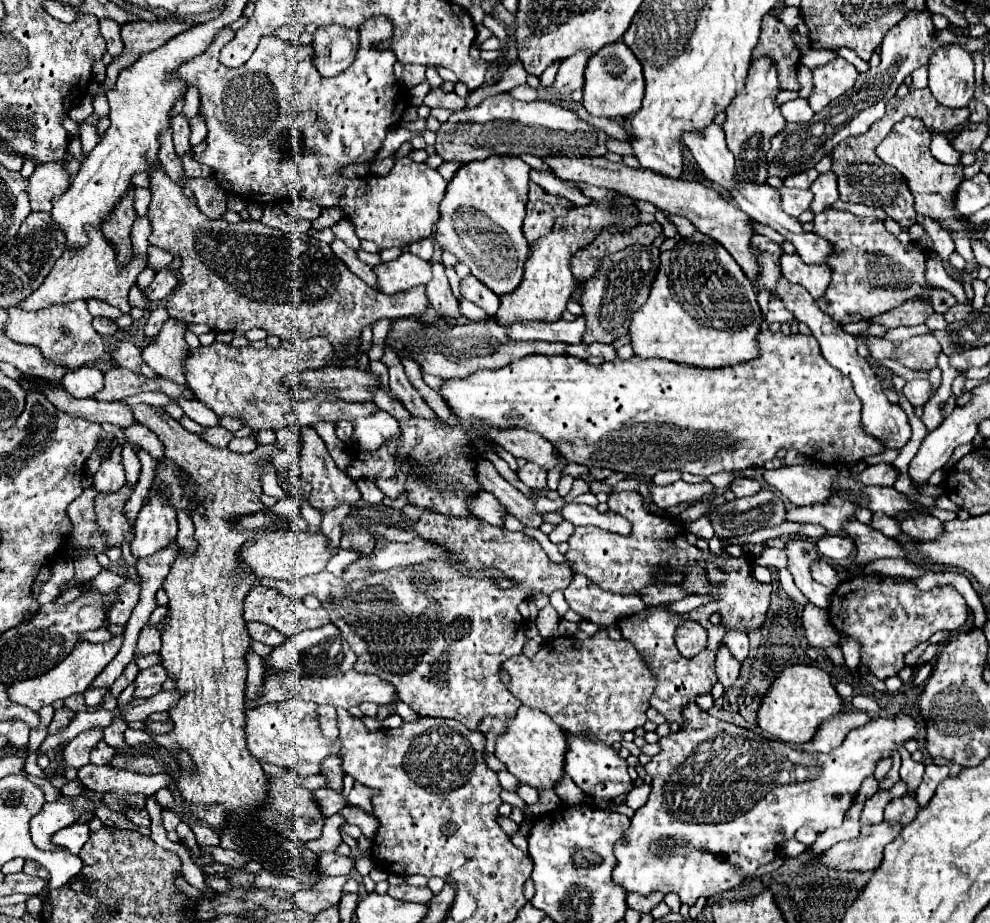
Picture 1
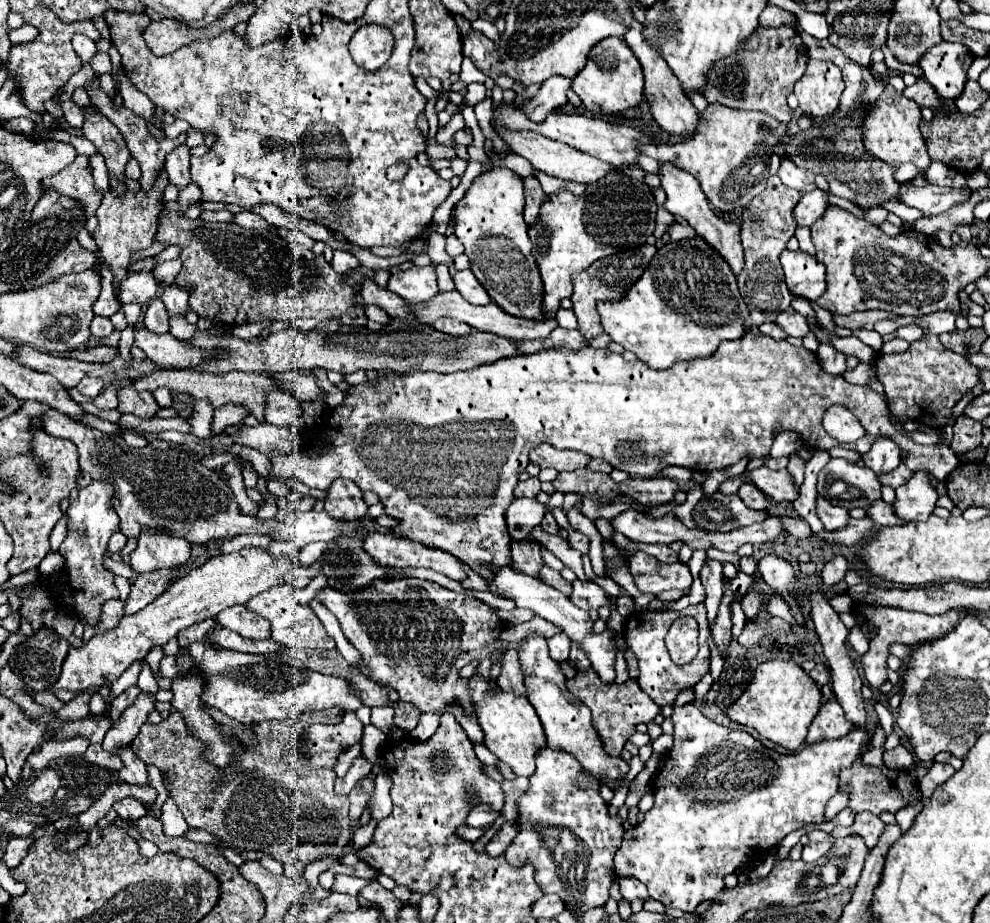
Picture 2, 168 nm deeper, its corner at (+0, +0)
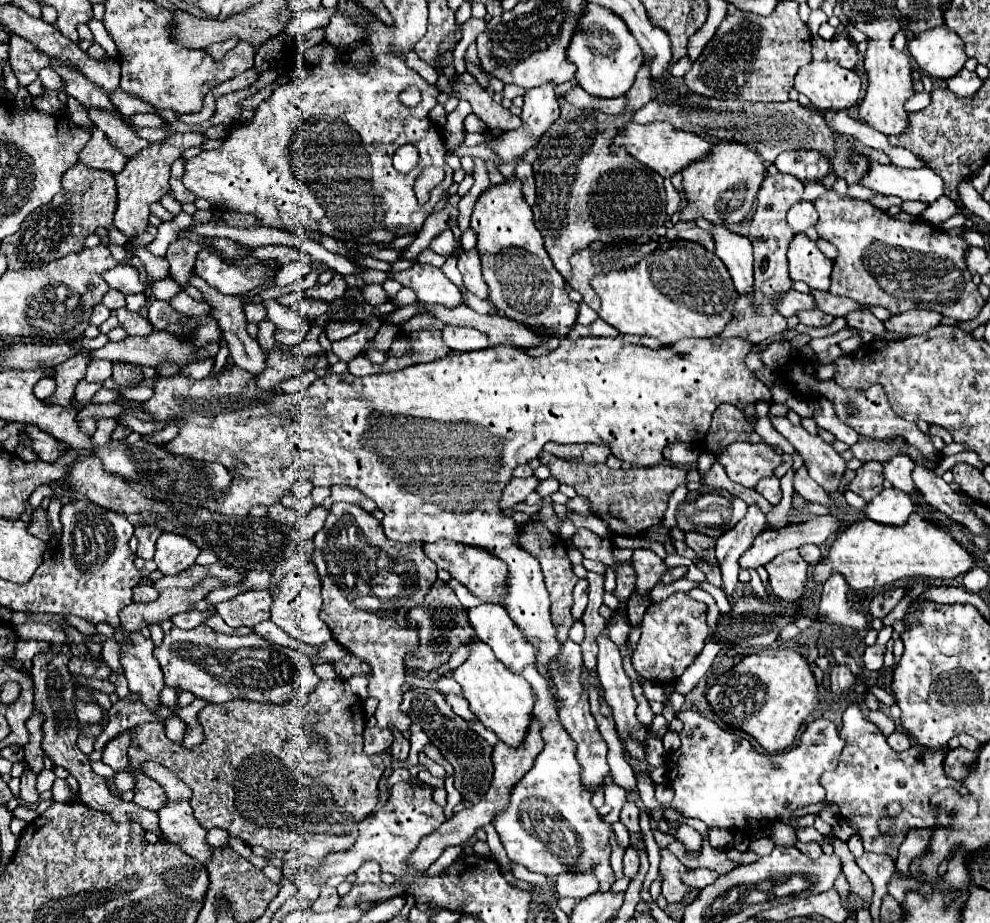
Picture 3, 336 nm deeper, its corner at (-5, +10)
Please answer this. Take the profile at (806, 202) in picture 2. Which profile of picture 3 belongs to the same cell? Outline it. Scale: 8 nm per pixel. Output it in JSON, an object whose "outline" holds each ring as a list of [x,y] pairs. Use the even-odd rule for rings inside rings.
{"outline":[[[797,202],[787,212],[787,224],[793,228],[795,234],[807,232],[807,228],[817,224],[817,212],[811,202]]]}

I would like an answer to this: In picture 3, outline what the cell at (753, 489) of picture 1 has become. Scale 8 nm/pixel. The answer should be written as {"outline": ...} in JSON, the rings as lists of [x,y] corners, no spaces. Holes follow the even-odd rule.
{"outline":[[[775,476],[761,480],[761,482],[755,486],[755,490],[757,490],[757,492],[759,492],[767,502],[771,502],[773,506],[775,506],[775,504],[779,504],[779,500],[781,500],[781,486],[779,486],[779,478],[775,478]]]}

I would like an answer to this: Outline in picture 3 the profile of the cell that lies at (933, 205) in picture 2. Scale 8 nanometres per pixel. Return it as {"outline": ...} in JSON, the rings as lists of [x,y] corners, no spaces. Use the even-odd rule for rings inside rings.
{"outline":[[[869,162],[859,184],[875,194],[925,204],[933,204],[943,194],[943,180],[931,168],[899,168],[895,164]]]}

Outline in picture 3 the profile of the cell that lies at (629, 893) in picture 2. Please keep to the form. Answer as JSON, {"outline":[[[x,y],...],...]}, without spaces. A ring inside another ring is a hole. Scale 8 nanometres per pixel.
{"outline":[[[627,848],[623,856],[623,874],[627,878],[633,878],[637,870],[639,870],[639,854],[635,852],[635,848]]]}

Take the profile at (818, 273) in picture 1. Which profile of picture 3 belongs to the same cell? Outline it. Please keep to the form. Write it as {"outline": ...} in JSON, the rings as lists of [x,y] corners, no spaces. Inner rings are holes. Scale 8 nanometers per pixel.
{"outline":[[[797,234],[793,238],[793,242],[789,246],[789,276],[791,276],[791,280],[801,280],[809,288],[829,290],[831,270],[833,270],[833,262],[817,248],[817,244],[813,240],[809,240],[805,234]]]}

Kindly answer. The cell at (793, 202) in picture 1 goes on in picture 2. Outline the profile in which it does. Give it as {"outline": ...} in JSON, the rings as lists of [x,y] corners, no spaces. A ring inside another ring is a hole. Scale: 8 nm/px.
{"outline":[[[770,176],[766,190],[752,198],[752,202],[742,212],[742,246],[744,246],[744,270],[738,276],[738,288],[742,298],[750,308],[750,318],[746,320],[746,330],[750,326],[760,326],[764,322],[774,322],[774,318],[790,306],[794,298],[784,282],[784,272],[780,266],[780,252],[786,242],[794,236],[796,220],[792,218],[800,192],[788,190],[778,176]]]}

